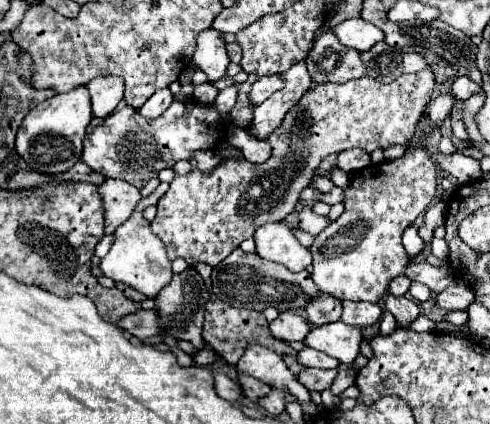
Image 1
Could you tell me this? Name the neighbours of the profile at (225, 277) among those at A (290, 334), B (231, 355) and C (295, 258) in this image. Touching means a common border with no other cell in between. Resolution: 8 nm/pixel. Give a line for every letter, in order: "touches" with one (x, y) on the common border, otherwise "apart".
A: touches (290, 311)
B: touches (234, 306)
C: touches (279, 263)

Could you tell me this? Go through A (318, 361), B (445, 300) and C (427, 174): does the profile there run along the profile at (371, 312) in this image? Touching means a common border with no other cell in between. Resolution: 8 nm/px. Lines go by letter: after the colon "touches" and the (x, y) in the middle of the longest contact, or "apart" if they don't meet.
A: apart
B: apart
C: touches (360, 300)

